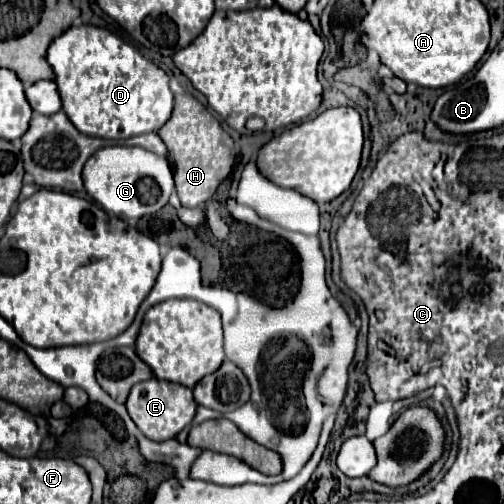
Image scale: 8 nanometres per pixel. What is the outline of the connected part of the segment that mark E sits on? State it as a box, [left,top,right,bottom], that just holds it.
[126,378,198,440]

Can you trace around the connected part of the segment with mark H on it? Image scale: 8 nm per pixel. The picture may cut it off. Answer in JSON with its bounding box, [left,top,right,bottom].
[160,94,236,208]

